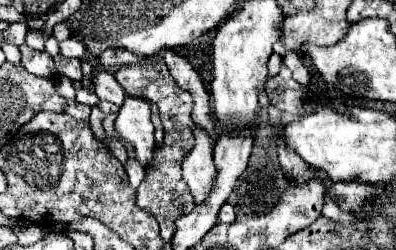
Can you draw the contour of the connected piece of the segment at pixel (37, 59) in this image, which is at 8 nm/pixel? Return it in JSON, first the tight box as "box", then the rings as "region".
{"box":[20,44,56,78],"region":[[[26,44],[20,46],[22,52],[22,66],[36,76],[44,76],[44,78],[52,78],[56,74],[54,68],[54,60],[48,56],[48,52],[36,52],[32,48],[28,48]]]}

